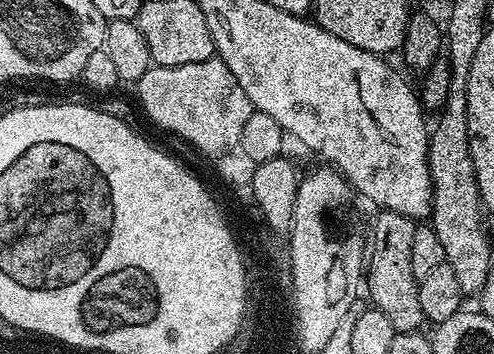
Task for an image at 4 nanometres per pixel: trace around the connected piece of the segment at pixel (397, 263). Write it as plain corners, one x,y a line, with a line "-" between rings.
381,210
378,218
371,226
371,245
367,250
367,290
369,286
369,298
372,305
387,320
391,320
391,328
399,334
412,334
422,329
421,325
426,325
426,318
423,316
423,304
419,304
419,284
411,272
411,243
415,237
418,223
407,216
399,216
399,212

